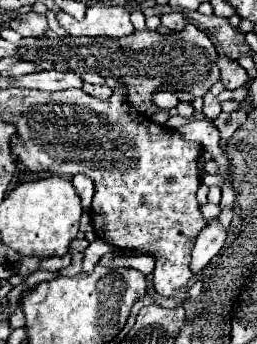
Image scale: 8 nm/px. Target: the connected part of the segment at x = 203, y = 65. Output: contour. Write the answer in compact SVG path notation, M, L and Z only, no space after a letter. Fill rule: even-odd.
M187 25L179 33L161 35L157 31L135 31L129 37L59 37L47 29L45 37L27 37L17 43L17 49L27 49L25 59L37 63L41 69L55 69L65 73L99 73L101 77L113 77L129 85L129 103L149 117L149 99L155 91L185 91L193 97L203 97L215 81L219 81L217 49L211 39Z

